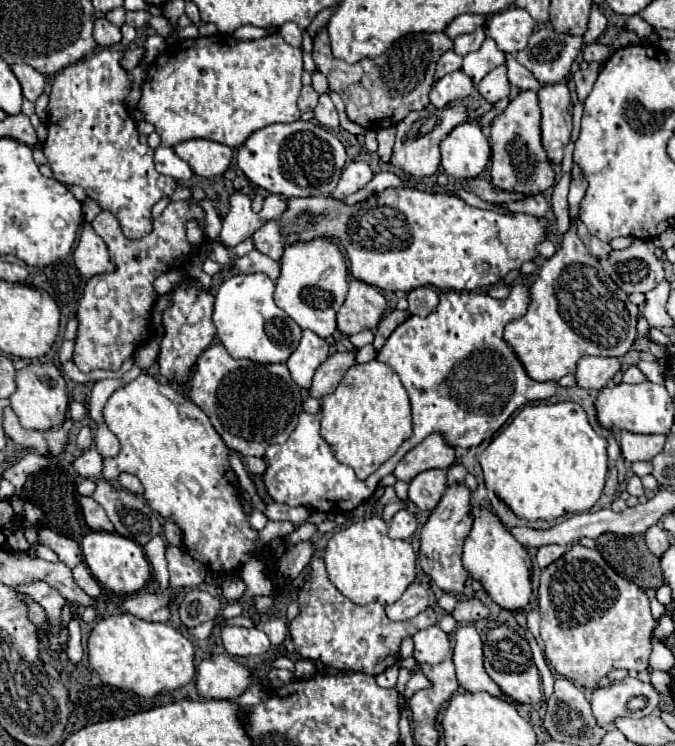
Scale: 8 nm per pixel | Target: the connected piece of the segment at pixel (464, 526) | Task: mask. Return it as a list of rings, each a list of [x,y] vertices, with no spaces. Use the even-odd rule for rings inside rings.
[[[452,484],[446,488],[440,504],[432,510],[420,536],[420,566],[422,570],[444,590],[456,596],[464,594],[468,572],[462,566],[462,544],[472,528],[472,504],[470,490],[464,484]]]

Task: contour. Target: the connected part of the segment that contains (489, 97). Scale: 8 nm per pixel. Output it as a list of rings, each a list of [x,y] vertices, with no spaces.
[[[498,66],[490,70],[490,74],[486,74],[486,78],[482,78],[482,82],[476,84],[476,90],[490,104],[496,104],[498,100],[508,98],[510,82],[506,78],[506,66]]]

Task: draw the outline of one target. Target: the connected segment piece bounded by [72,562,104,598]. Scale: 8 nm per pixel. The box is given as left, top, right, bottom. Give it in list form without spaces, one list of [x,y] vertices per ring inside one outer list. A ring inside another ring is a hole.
[[[82,562],[82,564],[78,564],[78,566],[72,570],[72,574],[74,574],[74,578],[76,578],[78,586],[80,586],[86,594],[92,594],[94,598],[98,598],[98,596],[102,596],[102,594],[104,594],[104,590],[102,590],[100,582],[92,576],[90,568],[88,568],[84,562]]]

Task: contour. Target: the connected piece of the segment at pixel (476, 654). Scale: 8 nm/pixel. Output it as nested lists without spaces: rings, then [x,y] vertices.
[[[462,624],[458,626],[456,634],[456,644],[454,644],[454,666],[456,666],[456,678],[458,684],[466,690],[466,692],[488,692],[490,696],[496,698],[504,698],[508,702],[512,702],[518,710],[524,710],[522,704],[514,702],[510,696],[506,696],[498,684],[486,674],[484,664],[482,664],[482,640],[480,634],[476,632],[476,628],[472,624]]]

